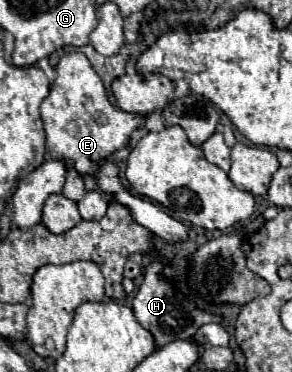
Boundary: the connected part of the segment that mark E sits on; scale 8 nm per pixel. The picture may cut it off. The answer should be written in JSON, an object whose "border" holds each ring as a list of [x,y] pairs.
{"border":[[[81,52],[65,54],[57,64],[55,74],[53,88],[41,102],[41,120],[47,134],[47,154],[53,160],[71,160],[79,176],[95,174],[103,160],[127,146],[135,130],[143,130],[145,116],[117,110],[109,102],[101,78]]]}

